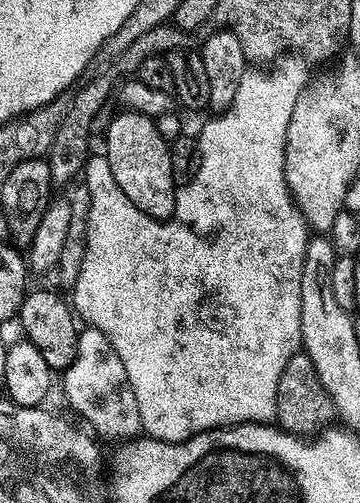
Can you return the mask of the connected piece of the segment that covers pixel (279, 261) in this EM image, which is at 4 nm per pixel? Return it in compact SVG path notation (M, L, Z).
M288 57L292 59L284 59L277 67L272 67L269 71L253 71L248 69L244 72L241 83L238 85L238 91L234 94L233 103L229 105L225 111L213 114L208 124L201 131L198 131L198 142L200 144L200 168L194 177L194 181L190 181L190 185L185 187L176 187L176 209L175 214L167 221L152 219L146 213L138 210L131 203L129 197L122 193L122 189L114 181L114 174L110 171L110 165L107 164L107 157L104 153L93 154L84 166L82 172L82 181L90 189L90 213L88 214L88 232L86 233L86 257L82 257L82 273L78 273L78 281L70 289L71 306L74 308L75 314L89 327L96 327L105 334L110 341L110 345L114 347L115 353L122 359L125 366L126 377L129 379L130 388L134 393L134 398L138 401L138 410L141 414L141 425L143 434L149 439L157 439L163 443L181 443L190 437L194 437L203 431L215 431L217 427L235 427L237 423L267 423L271 424L276 417L276 398L278 397L278 377L282 373L282 369L286 369L286 361L290 361L292 355L297 354L301 350L302 340L300 338L300 322L302 321L302 261L306 253L306 245L310 238L310 228L304 221L304 214L296 207L296 202L292 199L292 194L288 188L286 181L286 173L284 172L284 158L286 157L286 141L287 126L290 125L291 113L294 110L294 103L298 100L299 91L304 87L310 78L310 67L305 60L299 57Z

